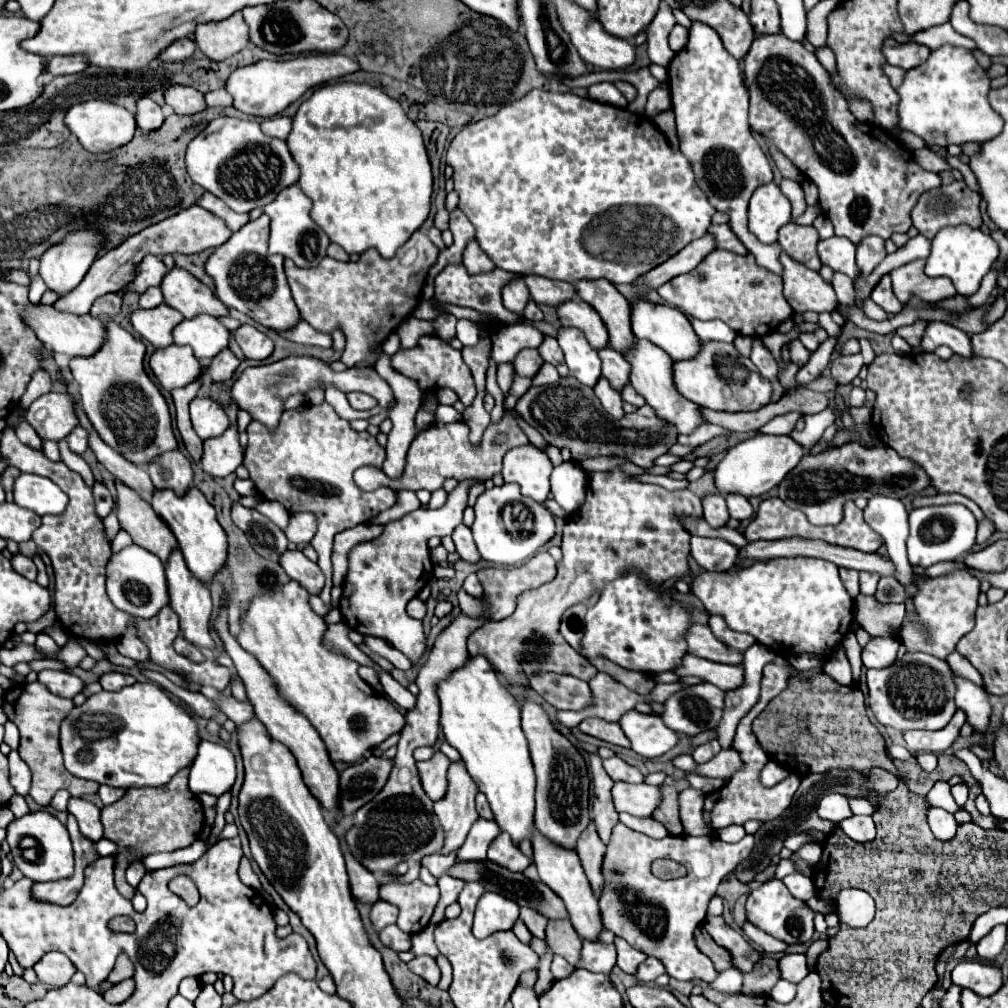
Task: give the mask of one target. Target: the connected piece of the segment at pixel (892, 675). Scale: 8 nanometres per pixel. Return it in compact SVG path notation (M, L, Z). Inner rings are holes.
M908 652L896 664L884 670L868 670L868 706L882 726L896 730L940 730L954 712L954 680L950 666L924 652Z

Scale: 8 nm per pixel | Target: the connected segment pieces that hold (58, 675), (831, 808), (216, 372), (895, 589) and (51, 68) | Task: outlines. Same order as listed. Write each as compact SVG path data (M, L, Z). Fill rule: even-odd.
M42 670L38 674L38 680L60 698L74 698L84 690L84 682L78 676L64 670Z
M828 794L820 806L818 806L818 814L830 822L840 822L844 818L850 818L852 816L852 810L850 810L850 804L844 796L840 794Z
M232 350L228 352L222 352L218 356L214 356L206 368L206 372L210 374L210 378L214 382L224 382L224 380L230 380L232 374L236 372L236 368L240 366L240 360L232 354Z
M884 576L878 582L878 590L876 590L874 598L880 604L890 604L890 602L902 602L906 596L914 596L914 594L916 594L914 584L910 588L902 588L892 576Z
M82 54L76 56L54 56L48 60L48 70L40 76L40 84L46 85L53 78L68 74L78 74L90 66L88 58Z

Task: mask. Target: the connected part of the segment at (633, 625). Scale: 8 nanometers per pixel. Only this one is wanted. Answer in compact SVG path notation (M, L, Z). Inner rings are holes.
M624 574L612 580L600 594L598 602L586 612L584 638L580 640L580 656L588 662L602 656L610 662L642 672L642 674L660 674L676 670L682 664L682 658L688 654L684 636L692 626L690 612L680 606L676 600L666 604L660 598L660 592L648 586L636 574Z

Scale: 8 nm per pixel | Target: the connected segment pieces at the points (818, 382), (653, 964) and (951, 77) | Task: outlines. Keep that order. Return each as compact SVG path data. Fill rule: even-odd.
M820 376L820 378L814 378L812 382L808 382L806 388L814 390L814 392L834 392L836 390L836 382L832 378Z
M646 958L644 962L642 962L642 966L636 970L636 980L640 982L640 984L646 984L646 982L654 982L660 974L664 974L666 970L662 968L662 964L658 964L658 960L654 960L654 958Z
M944 44L930 52L928 60L912 70L906 72L902 84L898 86L898 116L900 128L920 136L928 146L942 146L948 148L950 144L966 144L966 142L988 142L1002 132L1002 118L992 110L988 102L990 92L990 78L986 70L976 62L974 54L966 48Z

